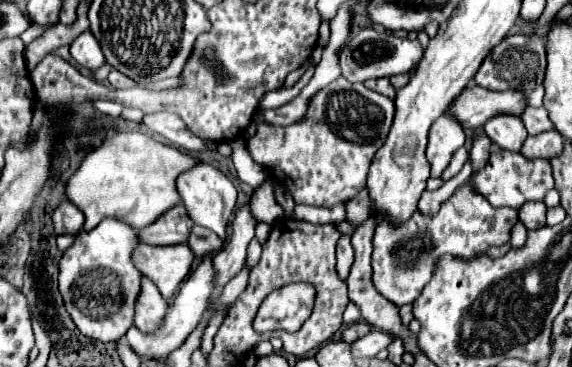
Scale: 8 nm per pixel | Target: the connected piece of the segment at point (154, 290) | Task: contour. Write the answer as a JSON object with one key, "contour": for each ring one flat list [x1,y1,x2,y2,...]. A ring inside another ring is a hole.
{"contour":[[144,277,144,285,136,301,136,327,142,333,156,331,162,325,166,311,168,311,168,303,160,295,158,287]]}

